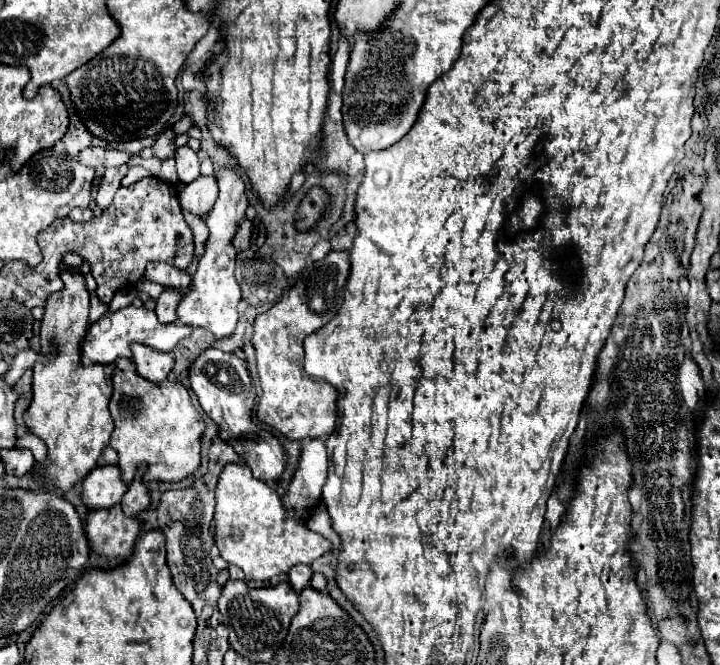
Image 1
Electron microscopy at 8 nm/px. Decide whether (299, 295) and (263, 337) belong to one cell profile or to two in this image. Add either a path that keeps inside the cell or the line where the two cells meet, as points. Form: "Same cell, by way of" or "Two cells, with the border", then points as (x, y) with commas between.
Same cell, by way of (273, 311)

